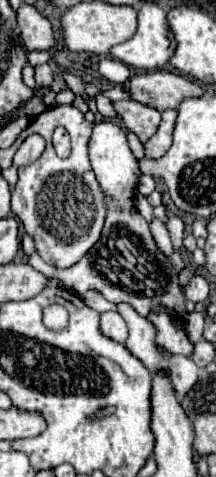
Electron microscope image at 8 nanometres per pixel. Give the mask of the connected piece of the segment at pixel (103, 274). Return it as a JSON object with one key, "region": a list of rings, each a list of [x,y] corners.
{"region":[[[108,119],[96,121],[88,141],[88,155],[108,203],[106,225],[100,241],[76,265],[68,269],[56,269],[44,263],[40,255],[32,255],[28,259],[28,265],[44,273],[46,277],[58,277],[66,289],[78,295],[94,287],[112,303],[130,303],[142,317],[146,317],[152,307],[164,305],[168,313],[182,319],[186,313],[186,299],[178,283],[178,273],[172,269],[168,257],[156,249],[148,223],[134,207],[136,183],[142,173],[138,169],[138,159],[132,155],[120,125]]]}

